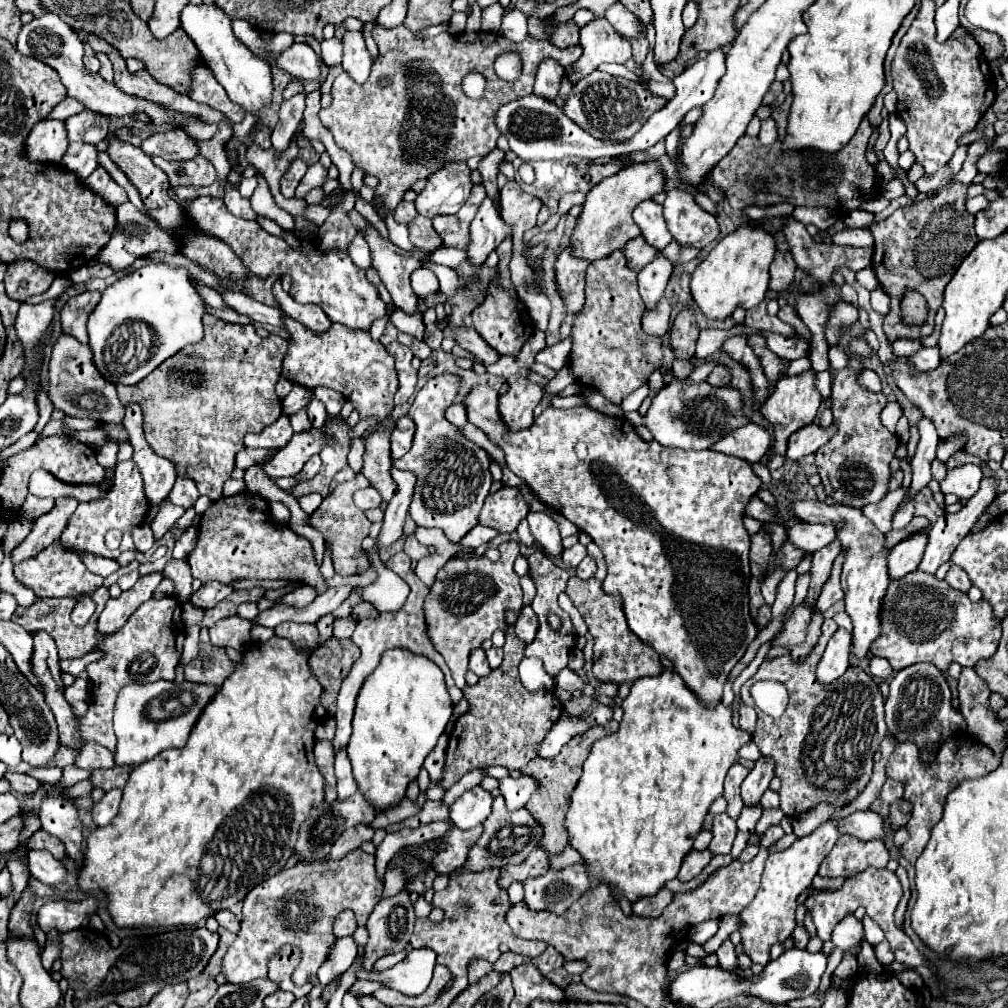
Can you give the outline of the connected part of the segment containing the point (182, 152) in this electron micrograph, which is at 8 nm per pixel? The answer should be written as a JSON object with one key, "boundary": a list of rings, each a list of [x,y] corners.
{"boundary":[[[170,129],[166,133],[156,133],[148,137],[140,145],[140,149],[150,157],[158,155],[166,161],[172,161],[172,159],[186,161],[186,159],[194,159],[196,155],[200,155],[198,141],[182,129]]]}

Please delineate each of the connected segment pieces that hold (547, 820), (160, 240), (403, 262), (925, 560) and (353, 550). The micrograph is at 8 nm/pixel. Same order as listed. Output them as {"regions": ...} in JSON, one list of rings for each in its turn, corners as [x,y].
{"regions":[[[[576,735],[572,737],[560,751],[558,757],[550,759],[550,779],[546,779],[546,783],[552,783],[552,785],[540,785],[540,791],[538,795],[534,795],[526,809],[530,809],[538,823],[544,827],[544,837],[542,837],[542,845],[544,849],[550,851],[550,855],[558,855],[564,845],[568,843],[568,831],[564,827],[564,815],[568,813],[568,807],[570,807],[570,797],[572,797],[572,791],[580,779],[580,773],[582,773],[582,763],[584,759],[588,757],[588,749],[582,745],[582,735]]],[[[130,201],[120,205],[118,207],[118,225],[112,233],[112,239],[108,241],[108,245],[100,251],[100,255],[96,255],[98,261],[102,263],[108,263],[114,271],[120,271],[120,269],[126,269],[128,265],[132,265],[134,259],[142,257],[142,255],[148,255],[152,251],[176,251],[178,249],[178,243],[172,235],[168,235],[166,231],[160,229],[160,225],[150,219],[146,213],[140,213]]],[[[370,221],[362,233],[372,251],[372,267],[378,271],[384,287],[392,295],[394,305],[412,315],[416,311],[418,297],[410,287],[410,275],[420,267],[420,259],[426,251],[416,249],[414,253],[408,253],[396,247],[394,243],[382,239]]],[[[984,477],[980,491],[972,499],[968,499],[968,503],[956,515],[940,517],[930,527],[928,545],[918,569],[926,573],[936,573],[936,569],[942,563],[950,561],[950,555],[958,547],[960,539],[964,539],[964,535],[970,533],[978,517],[990,507],[996,495],[998,495],[998,479]]],[[[358,473],[352,481],[346,481],[346,483],[340,483],[324,501],[322,505],[312,513],[308,515],[308,523],[318,529],[324,537],[324,541],[328,543],[330,551],[332,551],[332,561],[334,561],[334,569],[338,575],[354,575],[356,571],[356,563],[354,563],[354,555],[362,549],[362,539],[368,535],[368,519],[366,515],[352,503],[352,495],[354,491],[358,489],[364,489],[368,487],[368,479],[364,479],[362,473]]]]}

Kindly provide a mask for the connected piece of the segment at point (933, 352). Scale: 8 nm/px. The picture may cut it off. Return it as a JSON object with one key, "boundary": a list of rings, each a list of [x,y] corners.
{"boundary":[[[924,347],[920,349],[918,353],[910,355],[910,361],[912,365],[918,369],[918,371],[930,371],[930,369],[936,369],[940,365],[940,347]]]}

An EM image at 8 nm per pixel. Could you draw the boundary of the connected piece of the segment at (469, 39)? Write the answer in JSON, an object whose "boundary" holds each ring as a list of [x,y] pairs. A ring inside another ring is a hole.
{"boundary":[[[374,27],[372,37],[378,45],[378,61],[372,65],[372,73],[368,77],[368,83],[358,85],[350,79],[350,75],[344,71],[336,77],[334,85],[332,85],[332,105],[320,111],[320,121],[332,131],[334,141],[340,149],[344,149],[346,153],[350,153],[352,161],[356,167],[360,167],[366,175],[374,175],[378,179],[378,187],[374,189],[374,201],[380,203],[382,207],[378,209],[380,219],[386,217],[386,213],[392,213],[396,209],[396,205],[404,199],[404,193],[418,181],[418,179],[426,179],[428,175],[432,175],[432,171],[438,171],[440,167],[444,167],[444,163],[454,163],[454,161],[466,161],[474,155],[488,155],[494,147],[496,141],[500,137],[500,131],[494,129],[494,111],[508,101],[520,99],[524,95],[532,93],[534,87],[534,73],[536,67],[540,65],[540,59],[556,59],[562,67],[578,61],[578,57],[582,55],[582,47],[554,47],[554,43],[550,39],[536,39],[532,35],[526,35],[526,39],[522,43],[514,43],[508,41],[504,35],[500,33],[458,33],[458,35],[450,35],[450,33],[440,33],[438,37],[432,39],[418,39],[414,37],[406,27],[402,29],[382,29],[382,27]],[[502,51],[520,51],[522,53],[522,61],[524,61],[524,69],[522,69],[522,77],[514,83],[502,81],[498,79],[498,75],[494,73],[494,59],[496,55],[500,55]],[[476,69],[480,71],[488,85],[486,91],[482,95],[482,99],[474,101],[464,97],[460,83],[462,77],[470,71]],[[386,77],[390,79],[390,85],[382,87],[380,79]]]}

